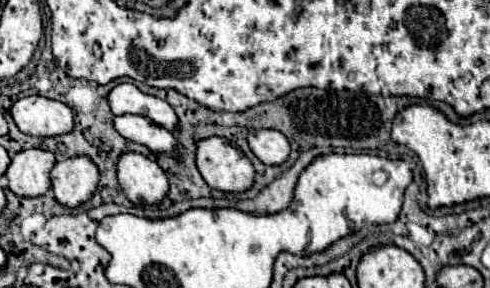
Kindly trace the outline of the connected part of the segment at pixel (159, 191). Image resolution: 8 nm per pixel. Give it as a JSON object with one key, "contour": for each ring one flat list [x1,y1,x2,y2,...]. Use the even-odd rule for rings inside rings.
{"contour":[[123,153,117,163,117,175,123,193,133,205,157,205,167,197,167,175,141,153]]}

